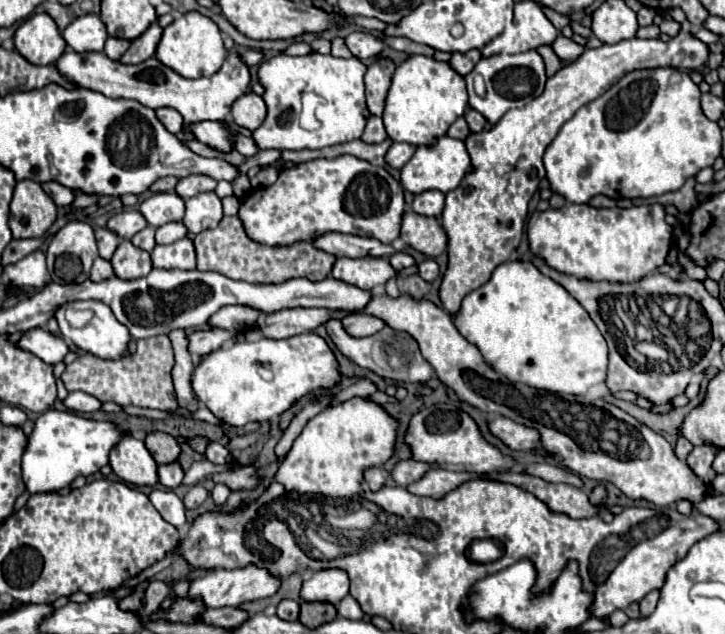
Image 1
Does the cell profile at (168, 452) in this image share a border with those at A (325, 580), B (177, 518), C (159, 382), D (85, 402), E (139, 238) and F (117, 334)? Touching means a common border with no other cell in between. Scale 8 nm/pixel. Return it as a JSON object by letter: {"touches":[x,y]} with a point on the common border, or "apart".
{"A":"apart","B":"apart","C":"apart","D":"apart","E":"apart","F":"apart"}

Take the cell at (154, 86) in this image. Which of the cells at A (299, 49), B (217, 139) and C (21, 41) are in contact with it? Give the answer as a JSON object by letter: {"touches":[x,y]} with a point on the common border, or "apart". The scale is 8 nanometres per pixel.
{"A":"apart","B":{"touches":[206,120]},"C":{"touches":[62,55]}}

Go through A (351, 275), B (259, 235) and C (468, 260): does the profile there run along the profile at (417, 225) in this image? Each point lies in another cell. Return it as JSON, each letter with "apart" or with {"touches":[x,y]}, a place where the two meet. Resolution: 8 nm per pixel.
{"A":"apart","B":{"touches":[400,222]},"C":{"touches":[444,232]}}

